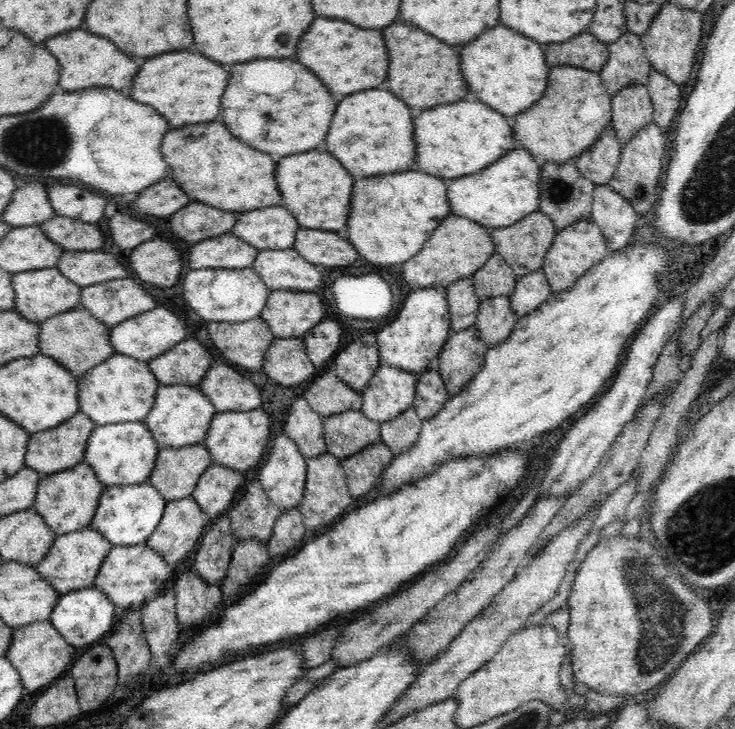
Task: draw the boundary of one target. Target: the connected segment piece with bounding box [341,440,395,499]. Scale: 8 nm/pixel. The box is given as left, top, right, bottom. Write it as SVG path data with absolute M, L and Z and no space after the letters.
M380 440L365 447L360 453L341 460L349 491L353 498L360 498L376 485L380 472L392 463L395 455Z

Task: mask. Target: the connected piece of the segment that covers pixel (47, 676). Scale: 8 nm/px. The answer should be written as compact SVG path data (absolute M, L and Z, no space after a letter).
M50 621L32 622L26 626L16 627L12 634L12 642L4 657L14 666L20 676L20 682L24 683L24 694L30 694L40 690L44 686L50 686L56 678L68 674L74 658L79 654L79 648L68 644L56 627Z

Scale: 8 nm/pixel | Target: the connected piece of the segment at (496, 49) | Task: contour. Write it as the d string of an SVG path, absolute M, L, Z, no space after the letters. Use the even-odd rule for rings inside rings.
M496 26L480 34L470 44L466 44L460 50L460 56L462 56L462 72L470 92L480 102L509 119L529 110L534 102L538 102L544 96L550 67L544 57L543 47L534 39L524 37L506 26ZM496 70L520 70L520 72L496 72Z

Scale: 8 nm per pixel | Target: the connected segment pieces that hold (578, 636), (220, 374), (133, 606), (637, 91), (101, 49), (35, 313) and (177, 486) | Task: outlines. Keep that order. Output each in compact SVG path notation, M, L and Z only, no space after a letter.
M644 532L634 537L619 534L598 542L588 552L575 574L574 585L567 600L570 609L567 636L573 646L570 653L575 684L586 684L588 688L602 694L630 696L634 699L637 694L644 694L672 677L686 657L712 634L712 610L679 574L674 574L676 572L666 564L660 546Z
M215 363L197 386L213 403L218 413L261 409L262 392L258 386L229 365Z
M146 543L134 546L113 545L112 550L108 550L104 562L100 564L96 582L92 587L108 595L110 601L118 607L118 612L140 610L148 598L152 598L153 595L172 585L172 573L175 573L174 567L168 565L164 557Z
M630 84L612 96L612 122L621 146L628 144L648 122L655 122L646 86Z
M72 30L70 34L66 32L56 38L50 38L46 42L46 48L60 62L58 86L61 91L82 90L90 86L112 87L117 91L126 91L140 68L130 56L122 54L108 38L100 38L84 30Z
M56 267L12 273L12 288L16 291L16 304L13 310L35 323L79 308L80 294L82 294L82 287L66 278Z
M202 445L181 448L160 447L156 465L148 481L168 500L190 497L200 474L215 465Z

